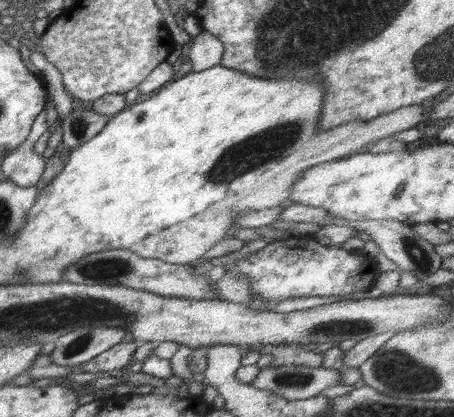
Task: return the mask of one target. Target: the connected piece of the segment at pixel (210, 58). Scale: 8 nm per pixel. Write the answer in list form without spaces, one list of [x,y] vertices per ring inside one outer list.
[[[202,30],[192,41],[194,45],[190,48],[188,55],[192,63],[192,72],[210,69],[220,63],[224,53],[224,44],[218,38]]]

